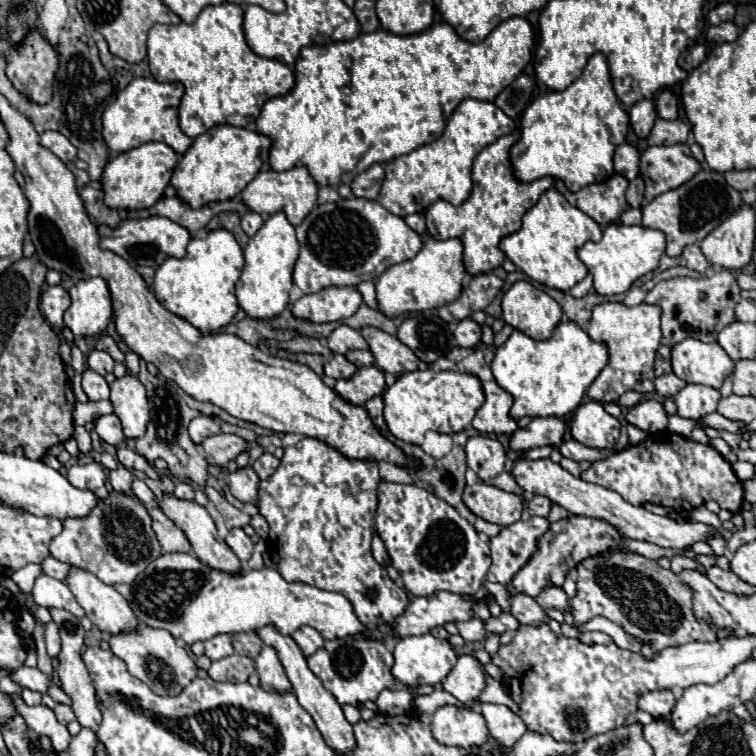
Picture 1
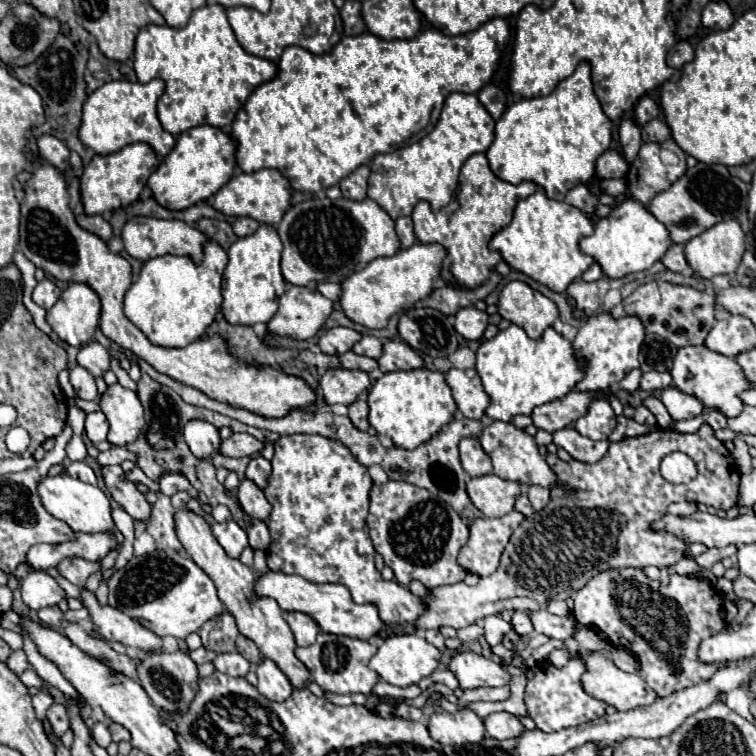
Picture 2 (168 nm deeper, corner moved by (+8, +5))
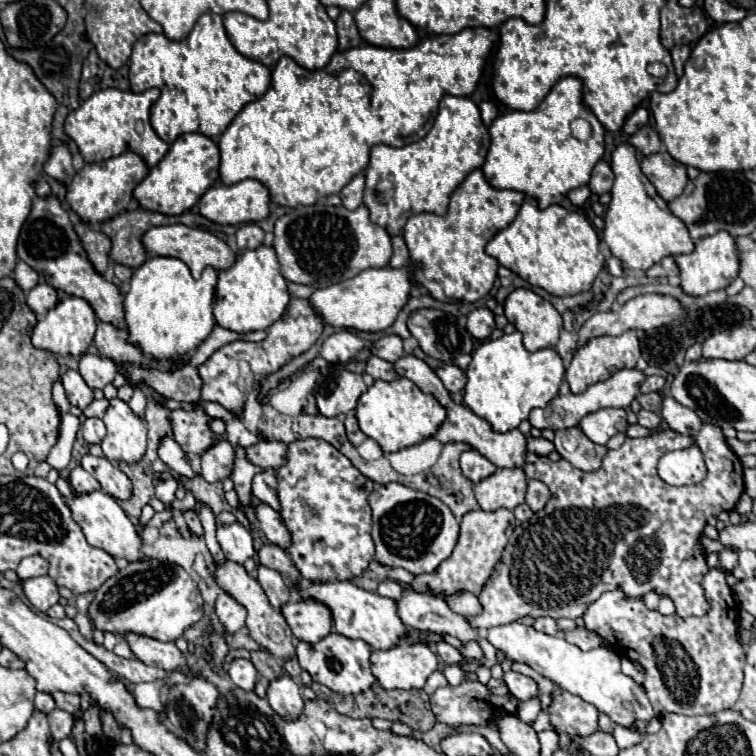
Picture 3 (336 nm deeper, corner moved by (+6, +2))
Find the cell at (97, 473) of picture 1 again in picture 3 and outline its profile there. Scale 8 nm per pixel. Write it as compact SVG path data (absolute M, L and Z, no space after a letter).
M80 465L70 471L68 481L70 481L70 485L74 487L76 493L92 493L92 491L100 489L100 483L88 471L84 471Z

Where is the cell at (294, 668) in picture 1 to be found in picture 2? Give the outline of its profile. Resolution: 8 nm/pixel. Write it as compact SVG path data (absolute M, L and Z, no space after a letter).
M176 510L174 514L174 528L176 528L176 536L180 540L180 544L184 546L184 550L190 554L190 558L214 580L216 590L220 600L224 602L226 610L236 618L238 630L240 634L244 634L246 638L250 638L262 652L264 658L270 658L278 664L278 668L288 676L290 684L294 688L308 688L310 684L310 672L308 668L294 656L294 634L290 630L290 626L284 620L284 612L280 610L280 606L276 604L276 600L272 598L252 598L252 586L254 586L254 574L250 572L248 566L242 566L240 560L236 558L228 558L228 554L224 554L224 548L216 542L210 526L206 524L206 520L188 510Z

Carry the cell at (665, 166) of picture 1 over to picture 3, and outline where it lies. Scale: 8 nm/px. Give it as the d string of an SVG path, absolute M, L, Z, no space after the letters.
M654 153L650 157L644 157L640 161L640 167L642 167L642 173L656 187L658 195L668 203L672 199L676 199L688 183L686 167L680 163L666 163L662 153Z

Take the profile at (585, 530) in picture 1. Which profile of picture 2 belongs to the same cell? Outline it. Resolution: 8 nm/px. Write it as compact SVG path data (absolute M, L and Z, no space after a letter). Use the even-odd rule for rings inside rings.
M704 424L702 430L698 430L694 434L680 434L676 430L656 428L644 436L624 438L620 442L612 442L608 452L604 454L604 458L594 462L594 464L576 462L576 460L562 462L558 456L552 456L552 454L546 458L546 462L558 474L558 480L562 484L560 488L550 490L548 506L542 508L540 512L536 512L534 516L526 518L526 522L522 522L514 530L506 550L502 554L500 566L494 574L480 578L480 582L476 586L468 586L464 582L458 582L452 586L430 588L428 596L422 598L424 614L420 614L420 618L416 618L416 622L414 622L416 630L424 632L428 628L440 628L444 624L452 626L452 628L464 628L464 626L474 624L476 620L482 620L484 616L492 614L492 602L498 602L504 598L514 598L514 596L528 596L538 604L538 608L546 608L548 600L568 598L570 592L580 590L588 578L592 578L594 574L608 570L608 568L626 568L626 566L644 568L650 564L654 564L658 568L670 566L682 558L686 544L680 542L678 538L674 538L672 534L666 534L666 532L648 532L650 522L654 522L656 518L666 514L668 504L688 500L688 502L702 502L706 506L712 506L716 510L726 512L738 502L740 474L738 474L736 462L730 456L730 452L726 450L726 446L720 440L716 440L714 430L708 424ZM672 452L684 452L686 456L690 456L694 460L694 464L698 468L698 476L692 482L672 484L672 482L662 478L660 462L662 462L662 458L666 458Z

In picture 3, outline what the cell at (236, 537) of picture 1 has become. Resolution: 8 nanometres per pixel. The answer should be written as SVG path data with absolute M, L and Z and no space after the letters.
M240 523L218 527L216 539L218 539L218 543L220 543L228 561L234 561L234 563L242 565L246 559L250 559L254 555L252 537Z

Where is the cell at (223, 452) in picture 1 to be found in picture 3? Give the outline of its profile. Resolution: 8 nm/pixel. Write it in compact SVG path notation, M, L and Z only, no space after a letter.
M262 439L260 443L252 445L246 449L248 461L262 467L262 469L280 469L282 461L286 461L286 443L278 441L266 441Z

